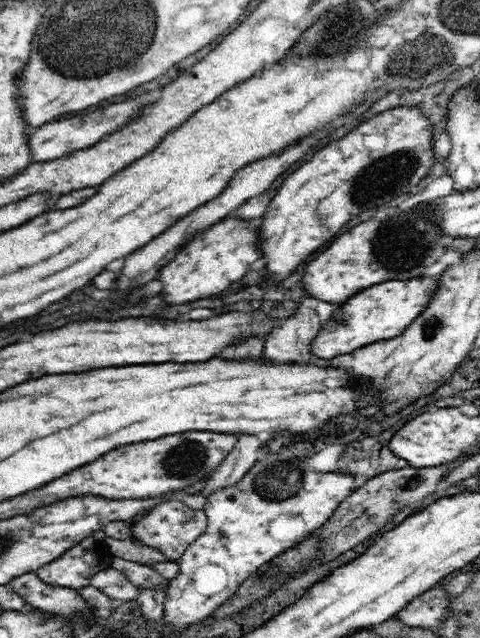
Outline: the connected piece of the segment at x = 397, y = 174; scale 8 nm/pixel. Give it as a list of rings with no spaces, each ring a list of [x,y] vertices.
[[[401,106],[383,111],[382,114],[358,124],[358,128],[348,132],[338,142],[332,142],[316,152],[310,162],[302,164],[282,182],[278,194],[264,213],[263,224],[258,228],[261,256],[266,258],[269,277],[276,282],[288,278],[286,274],[292,274],[298,268],[296,264],[302,264],[304,258],[314,254],[314,248],[320,248],[326,240],[336,236],[348,220],[370,208],[378,208],[380,204],[390,202],[404,192],[408,193],[412,186],[419,186],[433,165],[433,160],[433,128],[429,118],[415,106]]]

